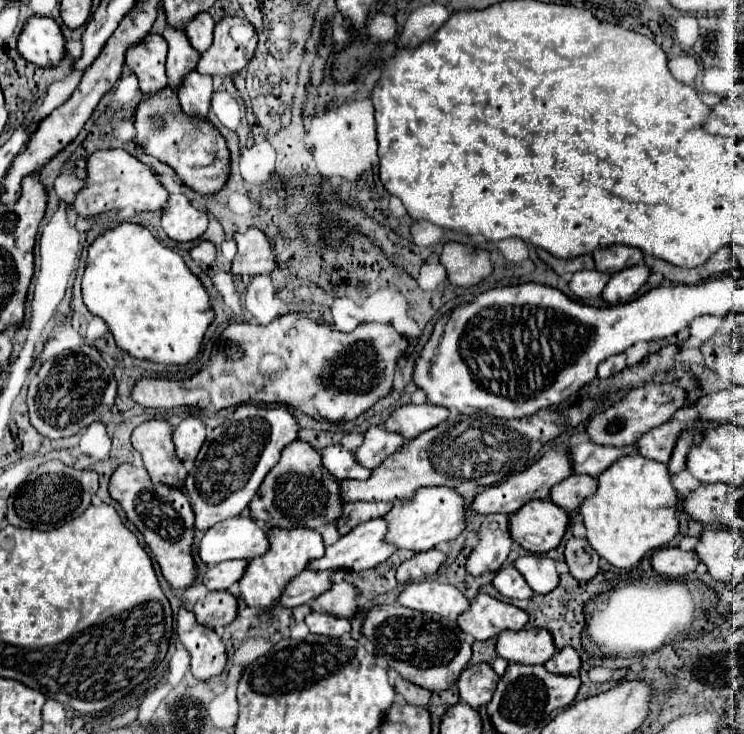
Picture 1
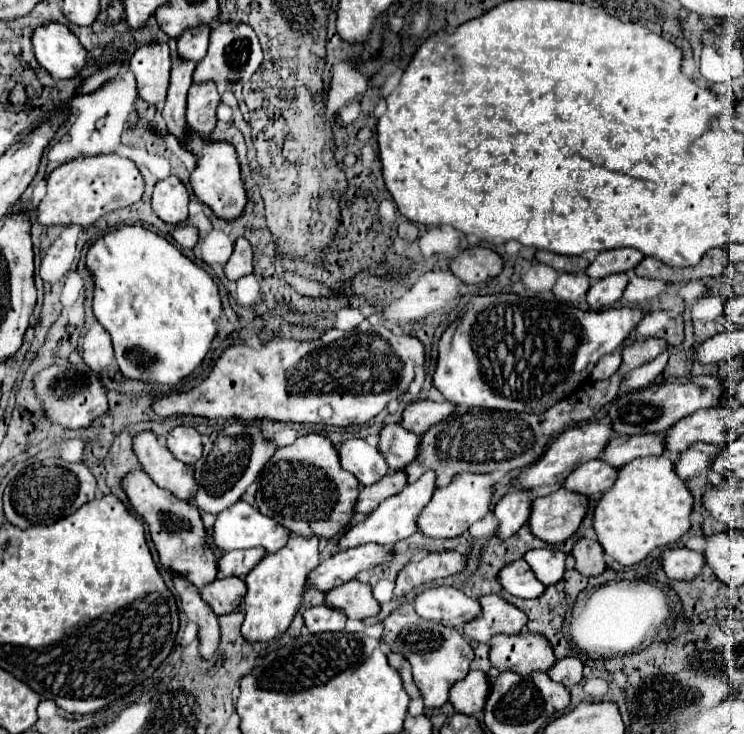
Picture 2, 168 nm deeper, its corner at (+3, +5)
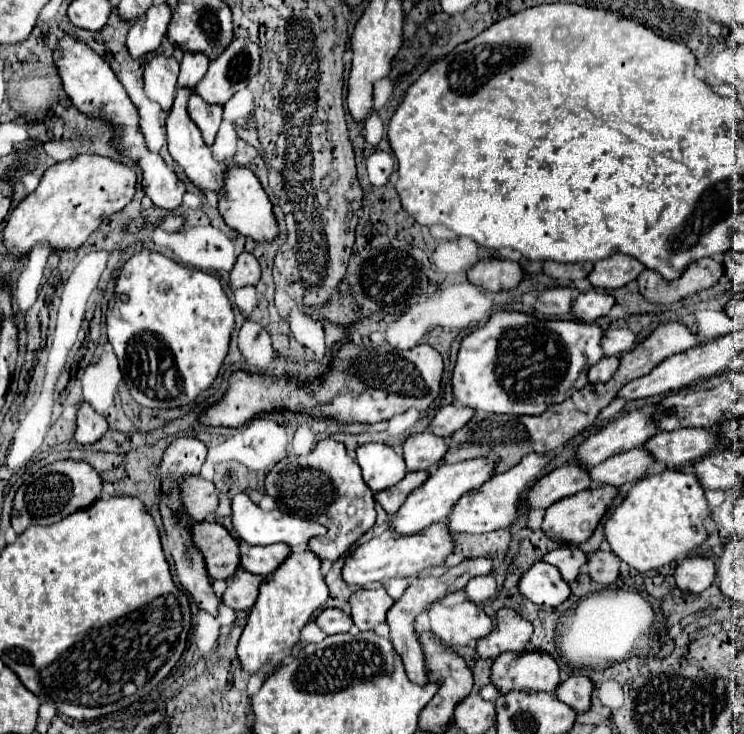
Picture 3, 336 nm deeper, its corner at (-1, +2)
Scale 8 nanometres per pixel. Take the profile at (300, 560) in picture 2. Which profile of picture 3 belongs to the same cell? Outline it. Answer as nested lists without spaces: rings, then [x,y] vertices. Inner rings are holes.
[[[310,549],[292,551],[292,557],[288,557],[288,561],[284,561],[284,565],[280,565],[280,569],[272,573],[272,577],[266,577],[262,581],[258,601],[248,615],[248,623],[238,643],[238,657],[244,671],[262,671],[268,661],[272,661],[274,669],[280,667],[284,657],[288,657],[290,649],[298,643],[300,629],[306,625],[312,613],[322,607],[326,599],[328,587],[320,573],[320,559],[316,557],[316,553],[312,553]]]

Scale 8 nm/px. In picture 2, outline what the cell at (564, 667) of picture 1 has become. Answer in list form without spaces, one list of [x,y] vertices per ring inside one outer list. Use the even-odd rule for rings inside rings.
[[[564,658],[564,660],[558,660],[552,666],[552,670],[548,670],[548,676],[554,682],[560,682],[570,690],[572,686],[576,686],[582,680],[582,668],[584,666],[578,658]]]

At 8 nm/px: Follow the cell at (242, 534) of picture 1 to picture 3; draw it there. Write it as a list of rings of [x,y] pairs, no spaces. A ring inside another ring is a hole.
[[[236,493],[232,499],[232,527],[236,531],[236,537],[240,541],[246,541],[248,545],[272,545],[272,543],[284,543],[288,547],[296,547],[302,543],[308,543],[308,539],[316,535],[324,535],[326,527],[300,519],[300,517],[290,517],[278,509],[274,511],[262,511],[256,503],[250,501],[246,493]]]

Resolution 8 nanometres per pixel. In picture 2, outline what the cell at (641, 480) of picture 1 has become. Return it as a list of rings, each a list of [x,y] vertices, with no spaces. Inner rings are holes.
[[[638,458],[620,468],[616,486],[608,490],[594,510],[594,530],[606,554],[624,566],[644,560],[654,548],[678,542],[690,530],[694,498],[678,478],[674,464],[664,458]]]

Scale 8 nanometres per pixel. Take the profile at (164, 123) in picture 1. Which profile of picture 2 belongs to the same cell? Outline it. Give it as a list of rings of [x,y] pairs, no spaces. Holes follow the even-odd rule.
[[[192,134],[192,142],[188,142],[188,150],[196,156],[196,170],[190,176],[194,194],[200,202],[210,206],[210,210],[224,220],[236,220],[240,214],[244,214],[248,196],[246,186],[240,176],[240,162],[236,156],[236,150],[228,142],[204,142],[202,138],[196,138]]]

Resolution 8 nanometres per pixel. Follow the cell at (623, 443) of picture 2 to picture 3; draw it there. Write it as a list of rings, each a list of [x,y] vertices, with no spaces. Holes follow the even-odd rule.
[[[678,429],[678,431],[660,431],[654,437],[650,437],[642,447],[656,457],[656,463],[664,463],[666,467],[674,469],[686,461],[696,461],[702,455],[706,455],[714,445],[718,445],[718,433],[716,429]]]

